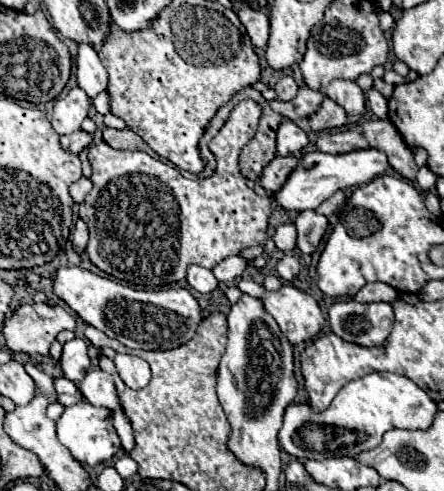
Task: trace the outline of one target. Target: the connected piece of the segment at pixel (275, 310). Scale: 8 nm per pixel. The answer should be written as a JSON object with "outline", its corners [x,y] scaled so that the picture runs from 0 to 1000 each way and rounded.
{"outline":[[[538,568],[538,572],[534,572],[534,589],[538,589],[543,597],[556,597],[556,601],[570,601],[570,605],[592,609],[597,629],[619,646],[619,654],[624,654],[624,662],[633,666],[637,682],[642,682],[660,703],[687,699],[687,695],[705,690],[705,686],[714,686],[718,674],[723,674],[723,666],[727,666],[727,658],[732,658],[732,646],[727,646],[718,621],[714,621],[714,613],[709,613],[700,601],[673,593],[673,589],[660,585],[660,580],[637,580],[628,593],[610,597],[610,593],[597,593],[588,580],[570,576],[565,568]]]}

